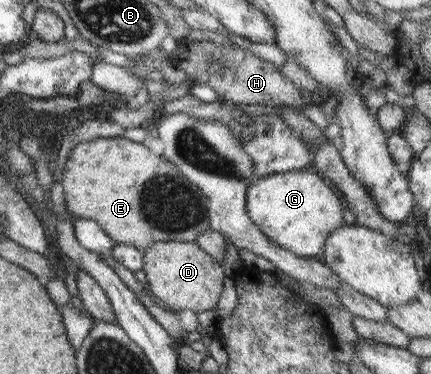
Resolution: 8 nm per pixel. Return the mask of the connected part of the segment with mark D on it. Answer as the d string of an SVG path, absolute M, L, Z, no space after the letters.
M154 242L143 251L146 291L172 312L215 309L223 290L224 270L220 262L194 242Z

